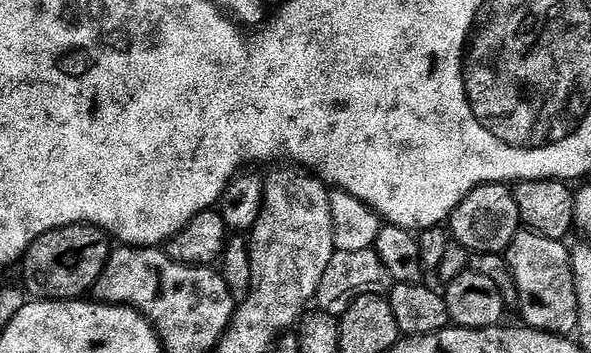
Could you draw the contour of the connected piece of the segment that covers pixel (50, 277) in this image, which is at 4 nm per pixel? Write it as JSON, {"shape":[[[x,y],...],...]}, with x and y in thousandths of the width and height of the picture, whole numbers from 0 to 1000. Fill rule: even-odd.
{"shape":[[[108,637],[105,649],[90,649],[59,677],[32,742],[36,785],[42,793],[41,827],[66,853],[142,844],[174,773],[186,714],[186,674],[162,637]]]}

